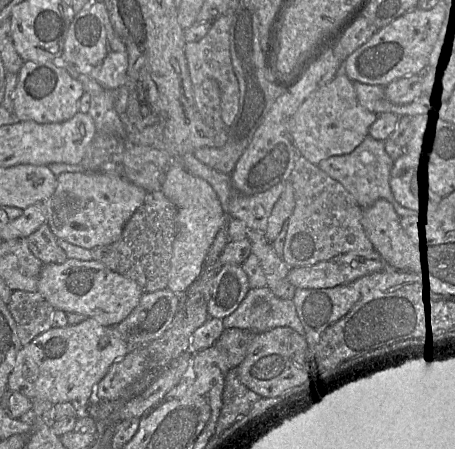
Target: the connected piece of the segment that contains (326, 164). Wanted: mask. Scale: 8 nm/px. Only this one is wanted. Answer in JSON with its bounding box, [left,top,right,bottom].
[318,135,397,209]

